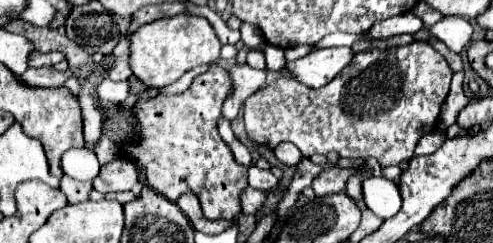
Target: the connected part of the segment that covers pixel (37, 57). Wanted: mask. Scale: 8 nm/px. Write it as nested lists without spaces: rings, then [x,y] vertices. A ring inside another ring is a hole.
[[[36,51],[36,53],[32,53],[30,57],[28,57],[28,65],[30,67],[42,67],[42,65],[56,65],[56,63],[52,63],[52,61],[56,61],[56,55],[58,51],[54,51],[54,53],[40,53],[40,51]]]

